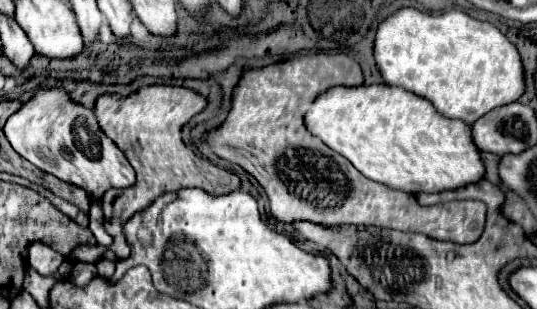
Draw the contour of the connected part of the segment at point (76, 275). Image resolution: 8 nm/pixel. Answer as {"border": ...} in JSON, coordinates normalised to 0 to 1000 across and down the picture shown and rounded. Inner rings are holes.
{"border":[[[140,848],[136,874],[132,874],[132,906],[136,906],[143,926],[158,926],[173,893],[181,893],[181,867],[177,867],[177,854]]]}

